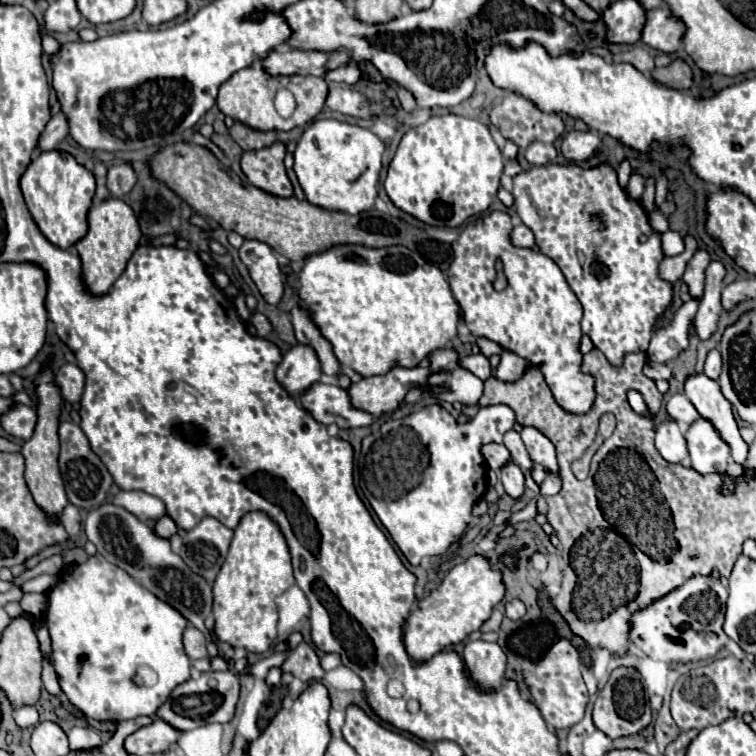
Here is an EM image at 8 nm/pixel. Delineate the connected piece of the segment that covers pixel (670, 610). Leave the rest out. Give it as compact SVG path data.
M692 576L680 590L668 594L668 598L660 598L648 606L648 610L640 610L636 618L632 618L632 642L650 658L664 662L692 662L702 658L712 658L720 648L724 648L728 636L722 630L724 622L724 606L726 606L728 590L714 576Z

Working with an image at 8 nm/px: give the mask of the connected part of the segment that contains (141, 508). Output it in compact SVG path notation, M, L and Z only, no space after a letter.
M120 490L114 496L114 504L128 510L142 522L156 522L166 514L166 506L160 498L144 494L144 492L124 492Z

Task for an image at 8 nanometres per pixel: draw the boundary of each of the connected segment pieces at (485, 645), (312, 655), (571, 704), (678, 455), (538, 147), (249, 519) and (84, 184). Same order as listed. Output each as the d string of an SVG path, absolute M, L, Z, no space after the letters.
M470 640L462 654L464 662L468 662L468 670L472 670L472 678L476 678L484 690L494 690L502 684L506 656L496 642Z
M300 642L284 660L284 664L280 666L282 672L290 672L292 676L300 678L304 682L304 678L312 678L312 680L320 680L324 676L324 670L320 668L320 660L316 656L316 650L306 644Z
M558 640L546 656L536 664L534 672L524 672L524 680L534 696L534 704L538 706L542 718L546 724L554 730L560 728L572 728L584 718L586 702L588 702L588 690L582 674L580 674L580 656L578 650L568 640Z
M674 420L656 426L656 450L670 464L684 464L688 460L686 440Z
M534 142L532 146L528 146L526 150L526 160L532 166L544 166L554 162L556 158L556 148L552 144L542 144L542 142Z
M248 512L242 516L230 552L220 574L214 580L214 632L218 640L234 648L264 652L276 638L278 604L276 598L294 584L290 550L280 526L264 512Z
M60 150L40 152L26 168L20 186L36 226L54 246L70 248L86 234L86 212L92 204L96 182L92 172L80 166L72 154Z

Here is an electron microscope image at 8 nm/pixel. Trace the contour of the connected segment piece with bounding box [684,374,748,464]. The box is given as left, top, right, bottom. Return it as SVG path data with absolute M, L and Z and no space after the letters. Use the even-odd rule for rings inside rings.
M696 374L686 380L684 394L696 406L700 416L708 420L720 434L720 438L730 446L730 456L734 458L734 462L744 464L748 456L748 444L738 432L738 424L732 414L732 404L722 396L720 384L712 382L704 374Z

